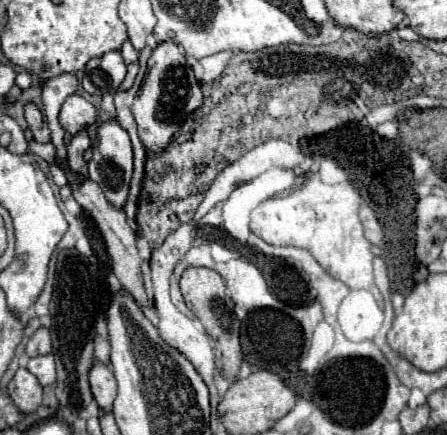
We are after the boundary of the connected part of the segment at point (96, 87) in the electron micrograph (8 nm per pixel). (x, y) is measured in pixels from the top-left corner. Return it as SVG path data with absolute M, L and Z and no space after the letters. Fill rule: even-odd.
M118 51L90 59L84 69L82 87L90 95L114 95L126 75L126 63Z

